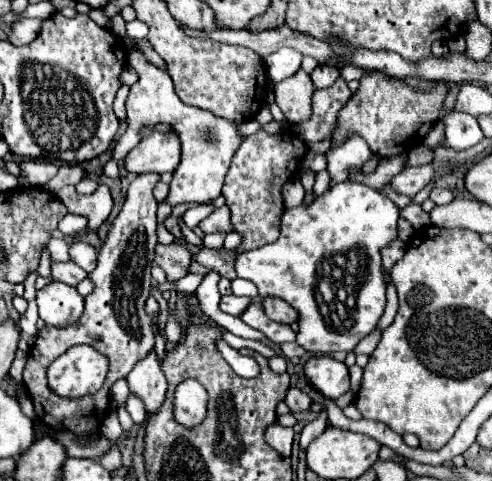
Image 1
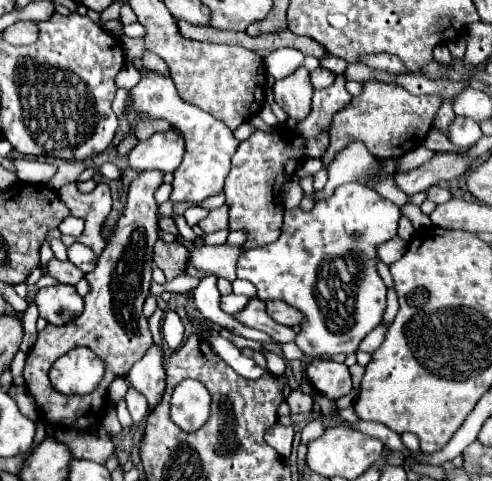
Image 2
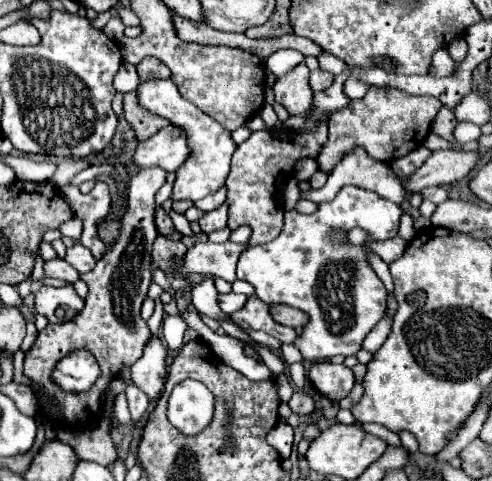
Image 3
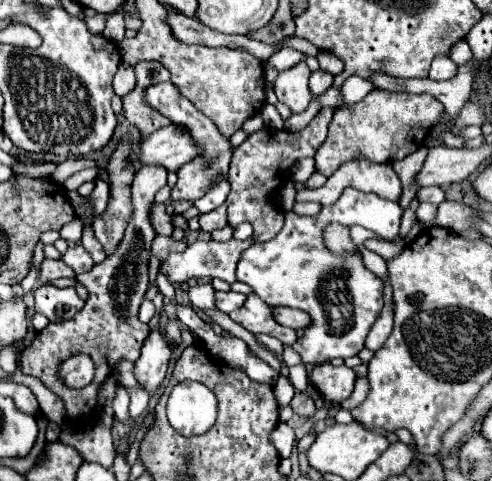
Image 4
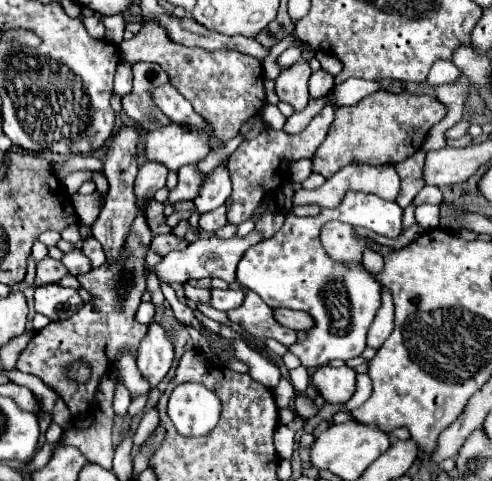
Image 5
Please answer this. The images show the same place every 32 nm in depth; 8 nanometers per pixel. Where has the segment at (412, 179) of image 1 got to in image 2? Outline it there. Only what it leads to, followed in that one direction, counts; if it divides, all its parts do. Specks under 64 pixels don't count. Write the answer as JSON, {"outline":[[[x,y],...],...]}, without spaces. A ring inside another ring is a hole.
{"outline":[[[436,152],[432,160],[428,160],[424,166],[414,168],[410,172],[396,174],[396,184],[408,194],[422,192],[438,182],[448,182],[452,178],[462,176],[474,158],[468,154],[458,154],[458,152]]]}

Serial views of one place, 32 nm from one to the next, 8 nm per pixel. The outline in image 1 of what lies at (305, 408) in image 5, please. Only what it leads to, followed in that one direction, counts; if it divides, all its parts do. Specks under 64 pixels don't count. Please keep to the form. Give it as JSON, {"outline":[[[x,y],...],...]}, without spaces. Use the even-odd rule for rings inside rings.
{"outline":[[[290,388],[290,390],[286,392],[284,402],[286,402],[288,408],[292,410],[292,414],[296,414],[296,412],[304,412],[304,410],[310,410],[310,406],[312,406],[310,396],[304,394],[304,392],[298,390],[298,388]]]}

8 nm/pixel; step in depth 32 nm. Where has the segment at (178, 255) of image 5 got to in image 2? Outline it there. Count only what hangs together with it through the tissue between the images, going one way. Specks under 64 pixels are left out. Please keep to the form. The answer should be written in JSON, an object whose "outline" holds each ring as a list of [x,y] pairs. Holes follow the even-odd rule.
{"outline":[[[198,244],[188,254],[188,266],[194,266],[196,270],[202,270],[206,274],[214,274],[234,282],[236,260],[240,252],[242,252],[240,246],[230,246],[230,244],[220,244],[220,246]]]}

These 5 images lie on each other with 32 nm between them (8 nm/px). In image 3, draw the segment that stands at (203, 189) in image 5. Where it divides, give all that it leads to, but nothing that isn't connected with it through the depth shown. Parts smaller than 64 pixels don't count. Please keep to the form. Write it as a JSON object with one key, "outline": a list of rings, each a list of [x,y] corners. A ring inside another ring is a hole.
{"outline":[[[222,186],[220,190],[216,190],[216,192],[208,194],[206,198],[202,198],[202,200],[194,202],[194,206],[196,206],[198,210],[202,210],[202,212],[210,212],[210,210],[214,210],[214,208],[222,206],[222,204],[224,204],[225,201],[226,201],[226,186]]]}

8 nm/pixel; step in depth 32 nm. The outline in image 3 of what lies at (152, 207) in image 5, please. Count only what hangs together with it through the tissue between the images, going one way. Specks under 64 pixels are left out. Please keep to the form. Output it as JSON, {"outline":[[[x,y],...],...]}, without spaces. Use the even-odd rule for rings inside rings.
{"outline":[[[156,208],[156,212],[154,212],[154,224],[156,224],[158,234],[162,234],[162,236],[168,236],[168,234],[174,232],[174,224],[172,224],[170,216],[164,214],[164,208]]]}

